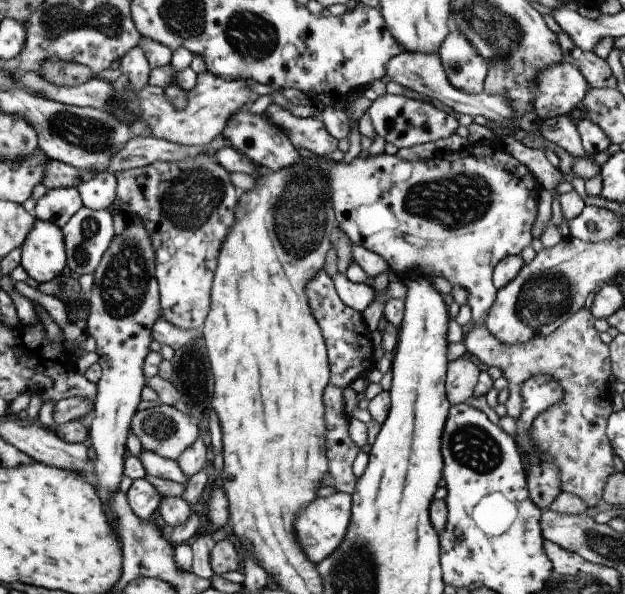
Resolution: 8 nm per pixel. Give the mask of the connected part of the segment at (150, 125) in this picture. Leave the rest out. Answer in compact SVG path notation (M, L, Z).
M203 72L197 75L196 86L185 93L187 105L184 109L177 109L166 96L164 90L155 86L145 86L142 90L134 90L126 78L121 77L112 83L113 95L108 101L108 108L104 111L110 116L119 119L125 125L131 125L135 122L143 122L149 130L149 136L152 138L161 138L168 142L176 143L185 147L203 147L208 146L210 142L224 132L228 119L239 111L248 101L251 90L244 80L224 80L211 72Z

